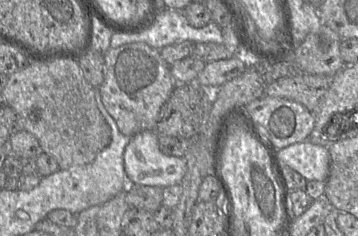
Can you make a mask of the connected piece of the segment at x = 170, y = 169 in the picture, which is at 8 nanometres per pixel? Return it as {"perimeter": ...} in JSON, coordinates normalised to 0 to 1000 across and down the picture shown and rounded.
{"perimeter":[[[433,551],[366,576],[344,648],[346,720],[360,780],[469,792],[503,780],[520,733],[514,665],[455,653]]]}

